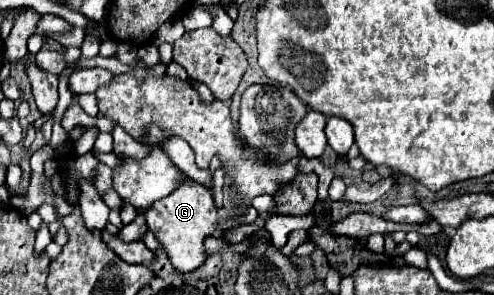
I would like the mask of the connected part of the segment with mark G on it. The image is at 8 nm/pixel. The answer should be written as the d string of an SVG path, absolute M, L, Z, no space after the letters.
M183 175L183 181L177 183L177 189L171 195L155 201L149 209L143 211L143 215L145 215L149 231L161 241L161 245L169 253L173 267L183 273L197 269L207 259L205 249L203 249L205 237L209 237L209 235L219 237L219 231L215 229L219 215L213 205L211 191L185 175Z

